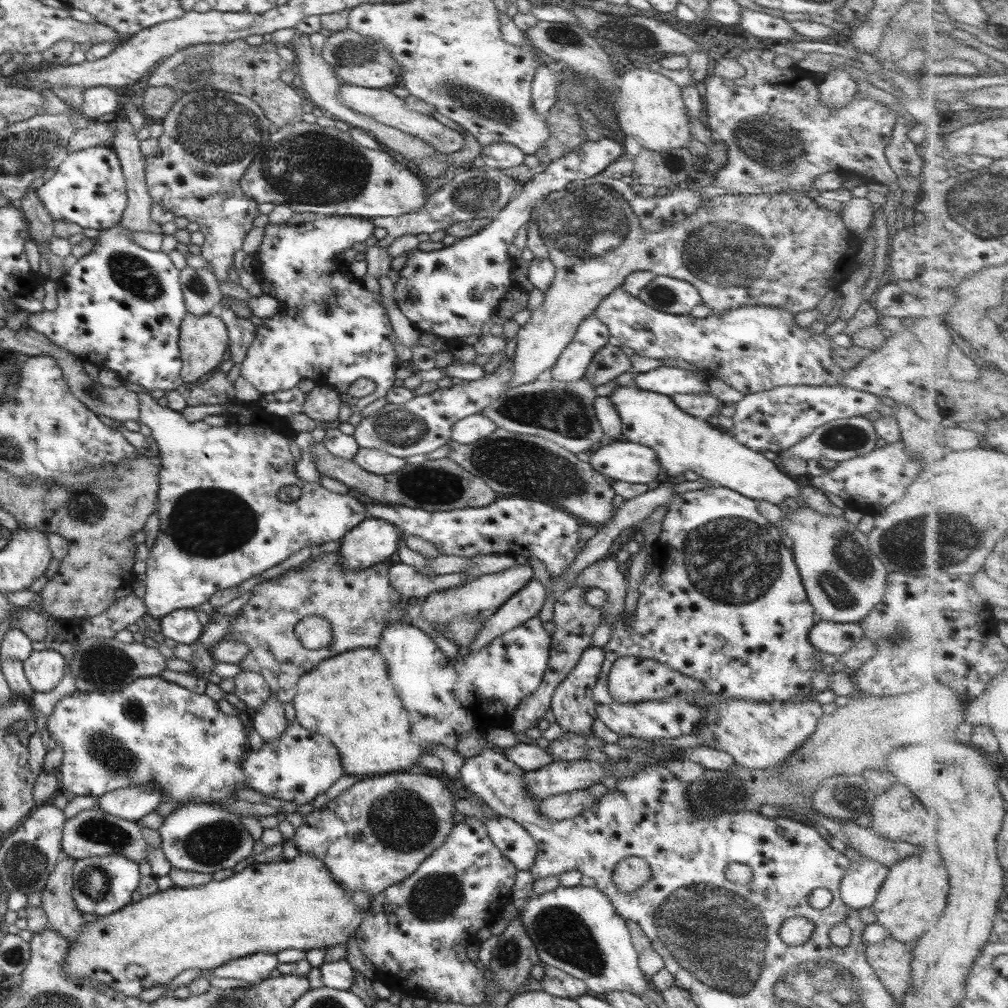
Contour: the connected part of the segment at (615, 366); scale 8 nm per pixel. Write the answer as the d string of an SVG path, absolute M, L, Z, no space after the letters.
M607 342L595 351L582 378L593 386L601 386L609 384L616 376L628 371L633 371L629 358L618 347Z

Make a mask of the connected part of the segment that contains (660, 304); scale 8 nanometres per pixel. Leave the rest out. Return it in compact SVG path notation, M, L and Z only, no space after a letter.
M654 276L637 295L636 298L648 307L673 315L689 315L691 309L700 304L700 295L694 286L667 276Z

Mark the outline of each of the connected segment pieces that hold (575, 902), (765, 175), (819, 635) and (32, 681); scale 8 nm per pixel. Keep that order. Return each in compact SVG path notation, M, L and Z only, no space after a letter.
M559 885L551 891L540 895L532 893L525 906L517 912L515 920L523 926L525 933L533 942L540 962L559 969L573 978L585 982L588 990L599 994L605 992L630 992L643 998L649 988L648 978L637 966L638 954L631 945L630 934L621 915L615 912L610 900L597 888L575 885L564 887Z
M768 46L762 49L750 49L746 48L735 56L736 61L743 67L745 74L739 78L733 80L723 79L716 75L705 76L701 82L700 90L702 91L702 100L704 108L704 118L703 122L705 127L711 131L714 138L722 140L727 146L726 158L727 162L725 165L715 174L715 184L719 188L724 188L730 191L737 191L737 193L747 194L747 195L759 195L759 194L776 194L779 191L803 191L807 192L812 184L812 181L821 174L825 172L835 172L840 173L841 176L846 178L846 174L857 175L863 181L867 183L878 183L889 185L891 183L897 182L898 178L890 170L889 164L884 157L885 146L889 140L891 140L891 134L893 127L895 126L896 115L891 112L887 106L883 106L881 102L875 102L875 98L867 98L863 96L861 92L855 92L853 98L843 106L843 108L827 108L819 102L819 78L814 73L803 71L797 66L781 68L779 66L773 66L773 59L775 57L774 52Z
M815 621L809 628L807 638L815 651L839 656L848 652L861 638L857 623Z
M51 649L41 650L40 652L32 650L30 656L22 665L24 676L35 694L53 690L61 681L67 667L61 654Z

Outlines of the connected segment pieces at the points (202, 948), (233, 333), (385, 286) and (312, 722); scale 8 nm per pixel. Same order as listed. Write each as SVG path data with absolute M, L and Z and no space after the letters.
M301 853L288 861L277 860L275 863L255 863L223 880L211 880L207 884L191 888L171 887L167 890L157 891L151 896L145 896L137 902L129 902L127 906L123 906L121 910L112 912L111 914L98 917L91 923L85 923L81 928L80 934L73 942L68 943L67 954L61 962L63 973L67 973L73 979L87 979L87 981L95 981L99 985L107 985L114 991L123 993L125 996L137 997L140 992L153 988L153 986L167 985L172 978L175 978L180 972L191 969L213 970L215 967L221 966L229 960L238 959L242 956L249 956L258 952L276 954L279 950L285 948L295 948L295 950L311 950L311 948L331 948L332 946L343 946L349 940L349 936L356 932L356 929L362 924L367 908L369 908L371 897L363 891L345 891L341 885L333 881L333 877L329 875L325 864L321 863L321 859L309 855L309 853Z
M222 306L221 314L219 314L218 318L227 329L229 359L237 367L244 359L245 351L249 348L249 344L253 342L256 327L248 319L237 316L228 306Z
M387 274L379 276L377 278L378 284L380 286L382 306L385 308L387 319L393 328L394 336L403 344L403 346L408 347L410 350L413 345L419 344L417 339L419 339L419 332L412 323L407 321L407 318L397 309L394 304L391 292L393 292L394 284L388 278Z
M357 648L323 660L297 680L294 694L290 702L295 709L297 724L309 732L325 736L337 748L345 775L382 776L407 772L421 755L421 742L411 734L408 717L405 720L406 711L401 710L401 702L391 690L385 662L375 648Z

